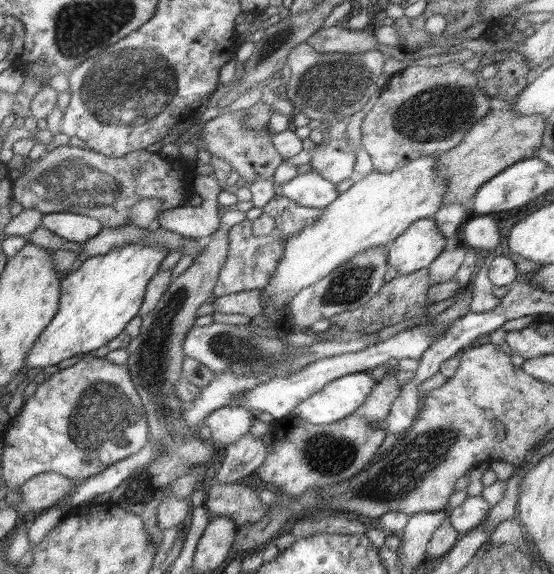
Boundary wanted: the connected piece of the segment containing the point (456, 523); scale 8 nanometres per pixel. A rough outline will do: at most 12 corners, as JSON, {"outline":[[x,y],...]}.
{"outline":[[468,496],[448,510],[455,532],[463,535],[483,524],[491,507]]}

